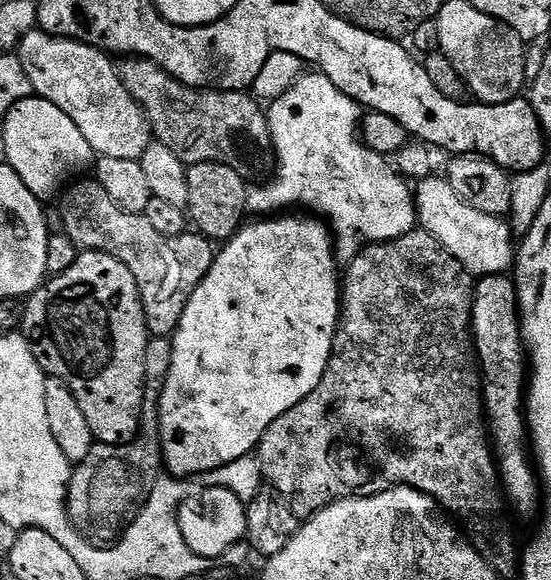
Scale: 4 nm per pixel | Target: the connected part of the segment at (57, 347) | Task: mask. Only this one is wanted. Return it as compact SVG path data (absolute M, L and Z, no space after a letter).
M79 252L66 271L51 276L30 294L24 305L20 332L29 339L32 355L36 355L36 363L40 363L47 378L60 380L70 389L88 421L95 442L124 445L137 437L145 391L144 385L138 382L143 380L145 351L151 335L138 284L124 263L107 253Z

